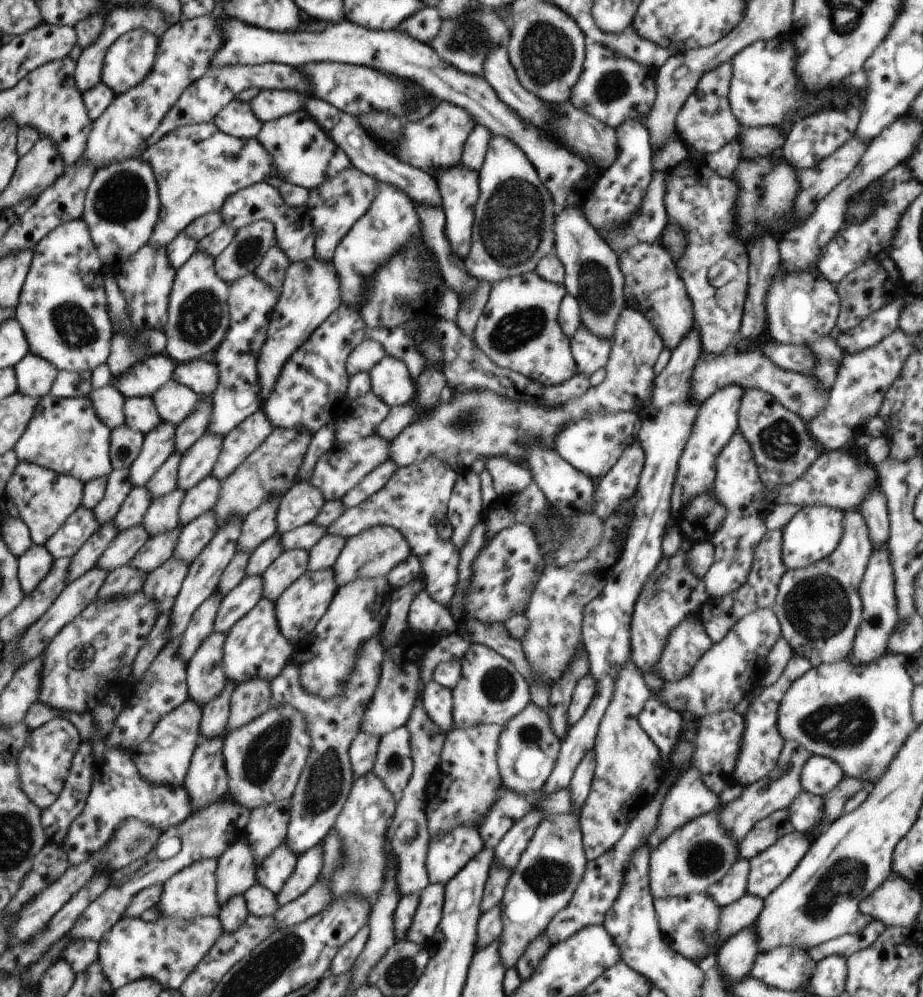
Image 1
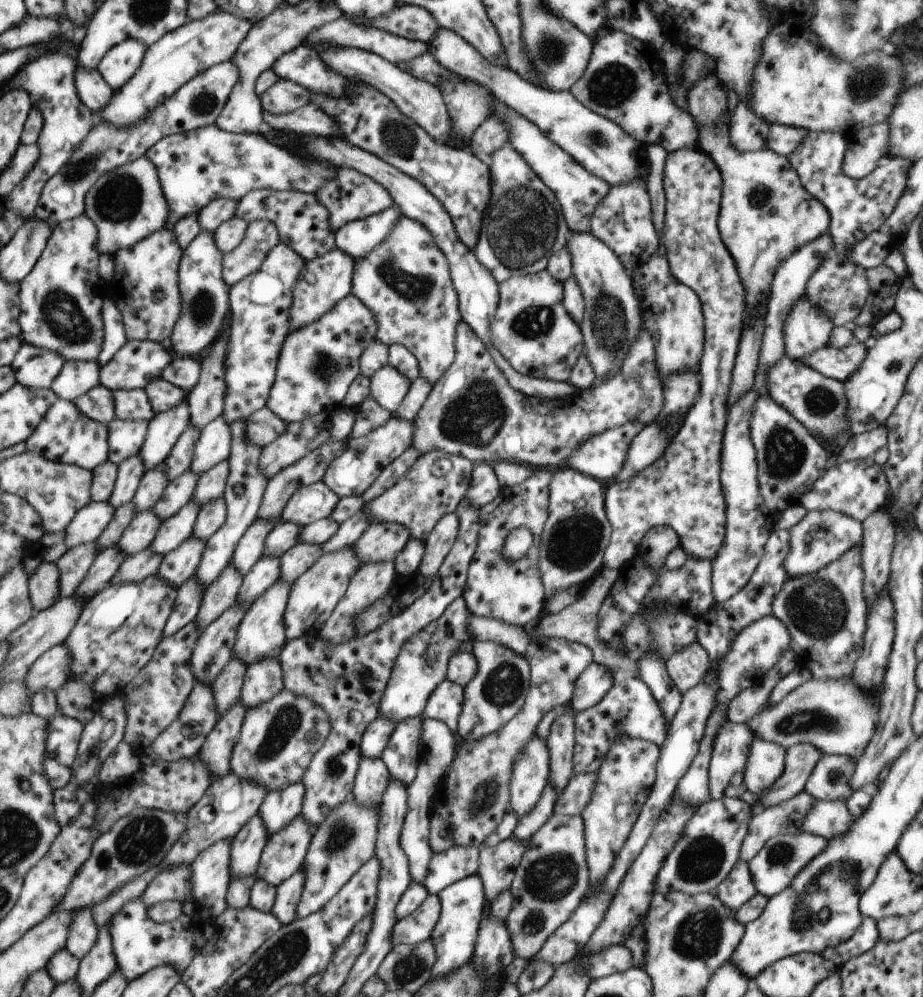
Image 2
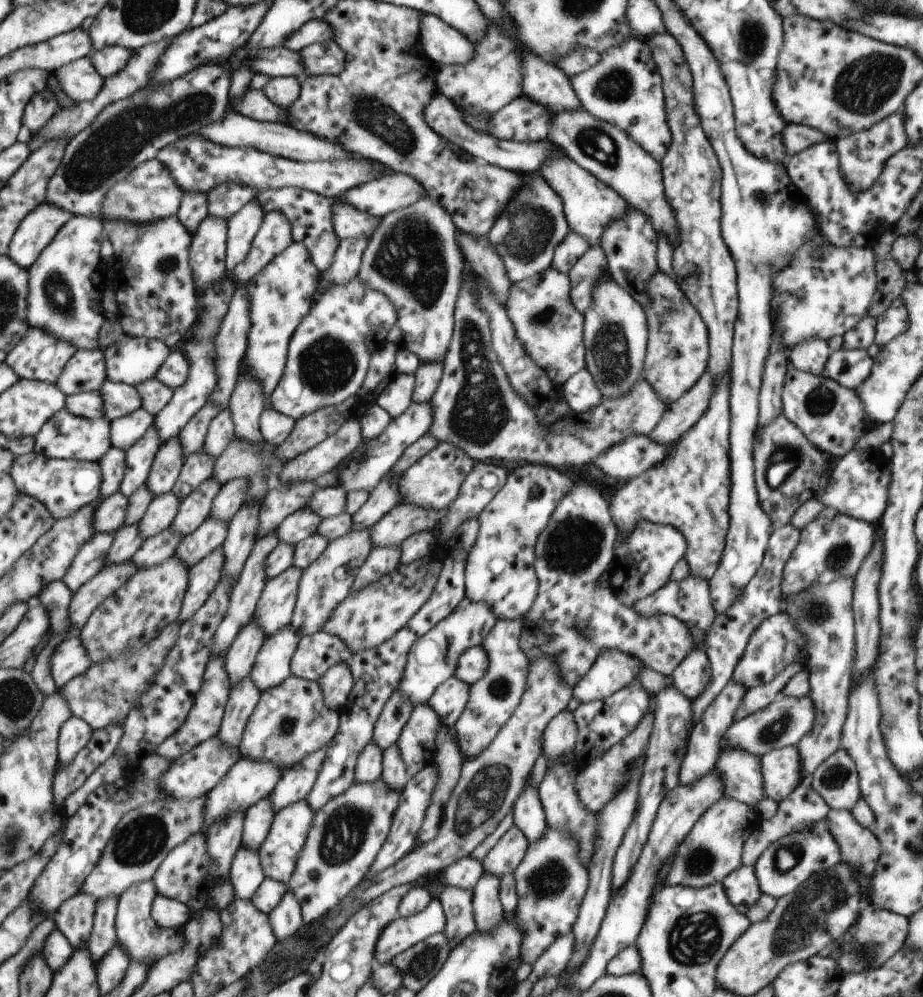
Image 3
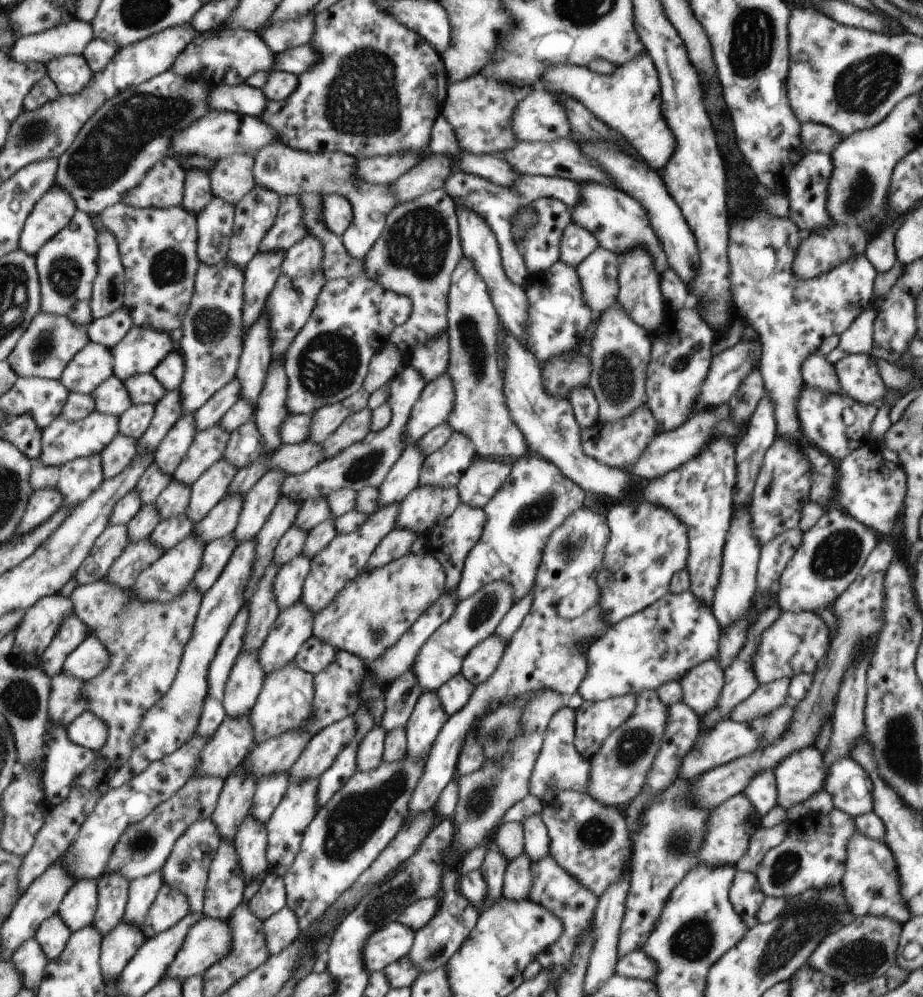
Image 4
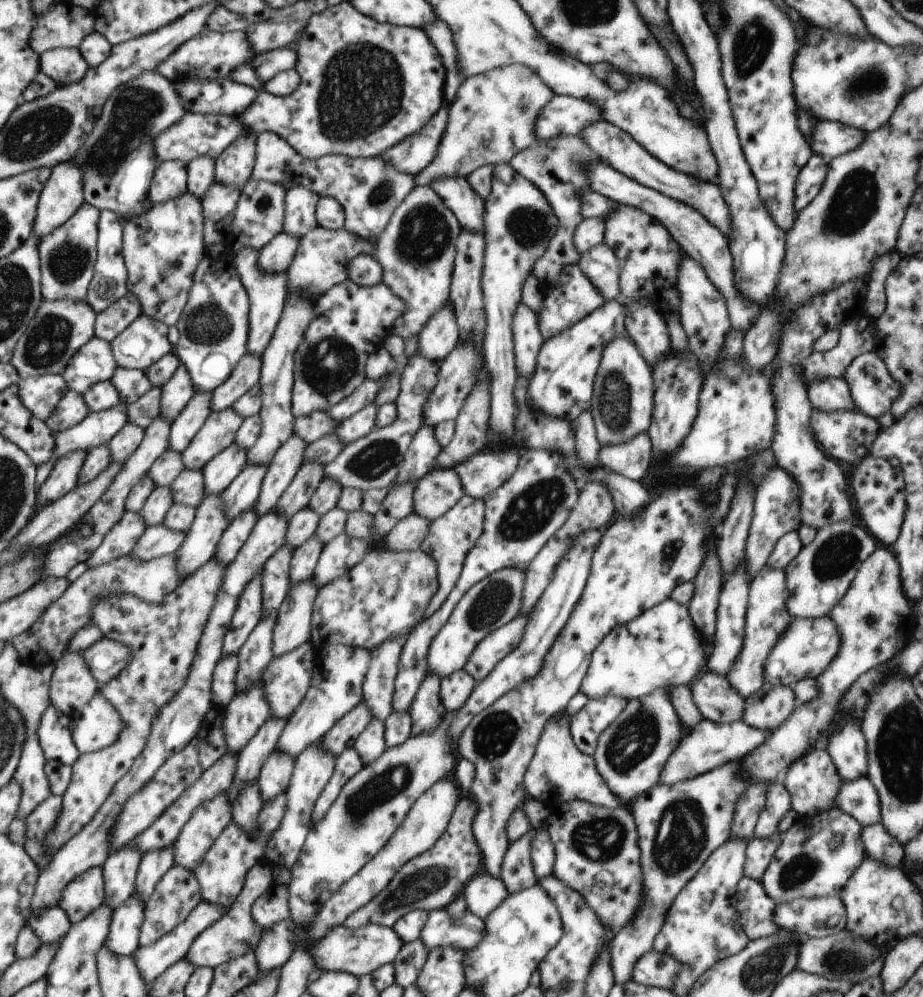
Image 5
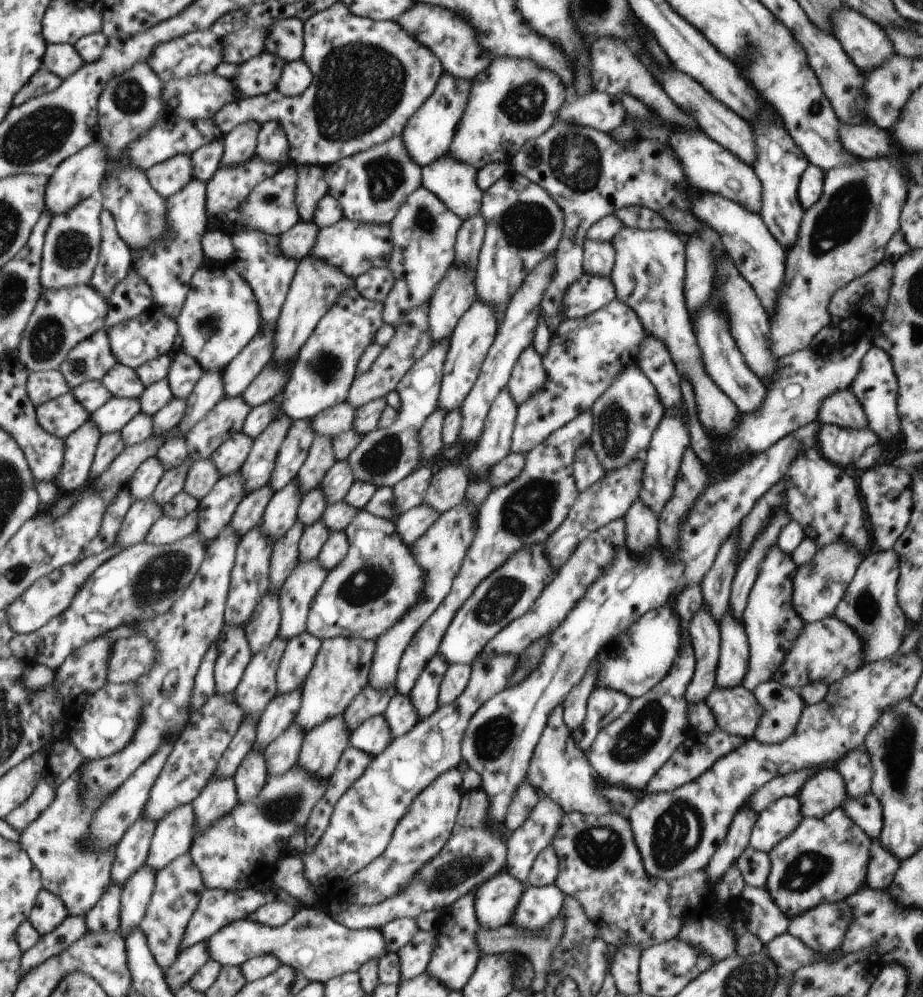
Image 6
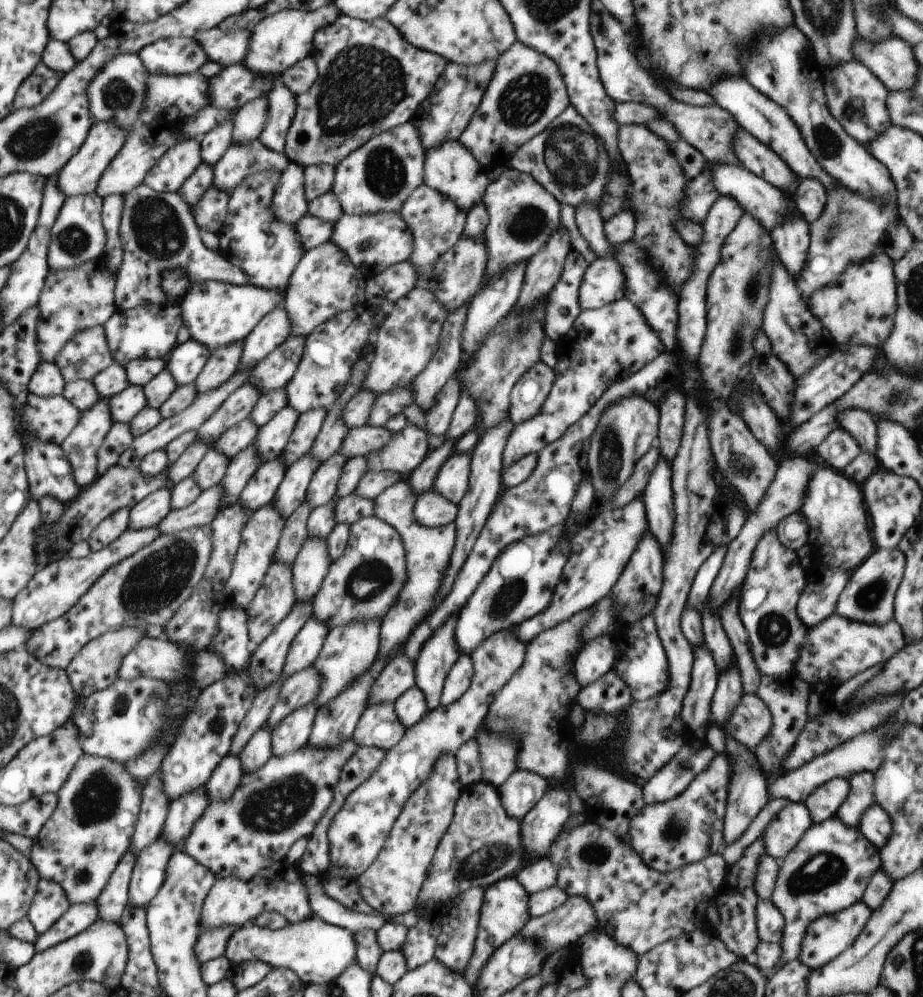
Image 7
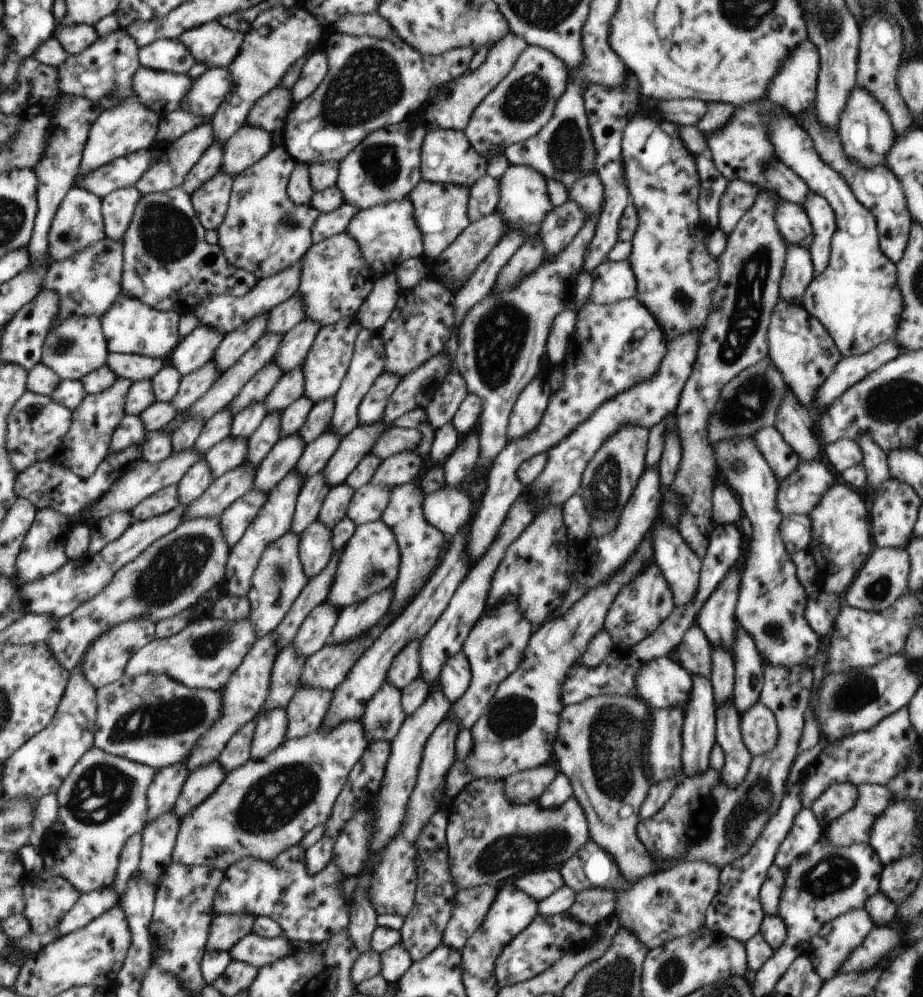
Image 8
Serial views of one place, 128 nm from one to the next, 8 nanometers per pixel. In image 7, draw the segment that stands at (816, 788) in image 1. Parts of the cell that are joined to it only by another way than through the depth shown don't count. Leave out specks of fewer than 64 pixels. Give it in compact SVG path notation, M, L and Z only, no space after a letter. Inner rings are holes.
M876 803L861 817L858 829L876 849L880 850L888 841L891 821L888 814Z

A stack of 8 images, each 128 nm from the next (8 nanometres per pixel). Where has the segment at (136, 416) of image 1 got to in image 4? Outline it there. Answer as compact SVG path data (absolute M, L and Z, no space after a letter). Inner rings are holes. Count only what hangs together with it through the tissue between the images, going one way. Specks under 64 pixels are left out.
M115 375L107 378L91 395L94 402L96 402L95 410L100 413L110 414L110 416L119 417L133 405L126 388L124 388L123 381Z

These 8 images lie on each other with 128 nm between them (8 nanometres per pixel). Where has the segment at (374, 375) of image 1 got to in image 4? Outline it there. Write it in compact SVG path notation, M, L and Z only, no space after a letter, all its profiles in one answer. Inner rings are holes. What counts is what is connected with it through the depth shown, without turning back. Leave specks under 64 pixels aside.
M408 362L402 363L391 379L392 382L388 384L390 386L390 396L388 396L387 401L390 408L392 408L390 424L380 432L370 431L368 436L364 437L364 440L352 444L352 446L342 450L340 454L336 454L332 458L324 459L318 466L308 470L308 472L288 475L288 478L282 482L281 496L290 498L294 502L300 502L300 500L306 501L308 498L320 498L320 496L325 496L340 489L350 489L358 492L366 487L380 488L386 475L407 447L404 440L402 440L402 434L404 434L404 428L408 424L411 410L426 386L420 372Z

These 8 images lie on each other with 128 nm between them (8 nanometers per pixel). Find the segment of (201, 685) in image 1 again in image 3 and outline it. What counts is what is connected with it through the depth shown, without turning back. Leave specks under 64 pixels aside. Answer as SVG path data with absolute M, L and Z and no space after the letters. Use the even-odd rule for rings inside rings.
M276 530L270 532L268 536L260 538L260 540L255 540L250 556L248 556L248 560L244 562L244 568L242 572L240 572L240 576L237 578L234 588L232 589L231 608L228 609L224 620L220 622L220 628L216 630L216 638L214 638L214 642L212 642L212 657L226 654L227 650L232 646L234 638L238 636L243 626L246 626L246 624L252 620L262 589L267 581L266 570L264 570L264 560L266 560L268 554L278 546L279 542L280 540L278 540Z

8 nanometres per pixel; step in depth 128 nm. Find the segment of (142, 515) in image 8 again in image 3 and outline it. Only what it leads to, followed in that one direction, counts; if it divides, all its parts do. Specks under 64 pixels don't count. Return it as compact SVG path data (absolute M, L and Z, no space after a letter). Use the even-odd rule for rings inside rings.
M95 532L94 536L80 548L63 578L64 584L72 593L82 589L83 585L98 576L107 566L108 553L111 552L114 541L115 532Z

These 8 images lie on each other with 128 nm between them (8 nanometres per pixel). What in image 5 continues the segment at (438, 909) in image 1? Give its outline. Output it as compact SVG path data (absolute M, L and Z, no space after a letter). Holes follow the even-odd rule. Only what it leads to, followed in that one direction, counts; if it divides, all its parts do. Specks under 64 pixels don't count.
M373 921L358 930L350 930L344 925L336 926L321 941L312 942L308 950L314 958L314 966L322 968L322 973L347 972L362 977L366 974L371 975L376 968L384 964L393 963L404 944L390 924Z

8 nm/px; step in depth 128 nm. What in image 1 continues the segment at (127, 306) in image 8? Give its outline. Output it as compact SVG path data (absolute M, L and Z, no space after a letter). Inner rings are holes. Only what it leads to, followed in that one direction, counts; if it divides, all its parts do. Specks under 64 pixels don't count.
M156 354L132 366L124 376L112 376L112 386L125 398L151 397L172 379L174 368L176 365L167 354Z

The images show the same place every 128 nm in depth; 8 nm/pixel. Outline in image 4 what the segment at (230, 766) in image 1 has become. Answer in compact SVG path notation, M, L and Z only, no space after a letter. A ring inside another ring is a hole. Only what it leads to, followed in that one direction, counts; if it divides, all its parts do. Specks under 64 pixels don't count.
M295 661L288 662L284 668L265 674L260 694L250 713L250 720L254 726L254 745L262 744L284 732L308 726L313 716L312 702L315 695L313 675L300 670Z

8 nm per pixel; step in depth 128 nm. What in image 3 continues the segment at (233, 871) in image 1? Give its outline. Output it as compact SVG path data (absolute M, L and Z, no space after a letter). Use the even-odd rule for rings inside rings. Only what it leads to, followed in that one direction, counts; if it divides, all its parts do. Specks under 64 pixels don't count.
M270 796L262 798L245 812L241 846L250 850L259 850L266 840L274 820L275 812L270 802Z

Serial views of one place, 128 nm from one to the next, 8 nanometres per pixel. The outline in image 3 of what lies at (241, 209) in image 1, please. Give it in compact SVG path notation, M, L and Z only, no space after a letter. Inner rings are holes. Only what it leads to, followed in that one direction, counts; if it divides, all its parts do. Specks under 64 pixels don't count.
M282 187L259 191L256 197L264 212L269 213L272 210L282 212L286 219L290 220L292 240L302 242L308 248L313 263L319 272L326 272L332 266L340 239L332 226L332 204L334 200L331 197L322 196L312 192L312 190L298 187Z

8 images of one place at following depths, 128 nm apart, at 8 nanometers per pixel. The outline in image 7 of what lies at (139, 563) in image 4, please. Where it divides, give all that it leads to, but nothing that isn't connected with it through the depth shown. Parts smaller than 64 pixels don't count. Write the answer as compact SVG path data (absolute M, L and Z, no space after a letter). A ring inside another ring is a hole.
M218 484L209 490L202 491L191 506L171 510L171 513L157 525L159 535L176 536L193 527L211 525L219 514L220 508L224 506L223 492Z

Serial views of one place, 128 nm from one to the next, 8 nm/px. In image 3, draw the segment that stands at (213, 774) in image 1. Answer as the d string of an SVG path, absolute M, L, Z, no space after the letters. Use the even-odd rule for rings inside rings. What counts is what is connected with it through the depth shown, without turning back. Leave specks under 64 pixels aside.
M250 676L231 687L230 700L227 701L223 725L217 734L222 744L238 746L246 723L250 720L256 704L260 700L261 691L256 688Z

